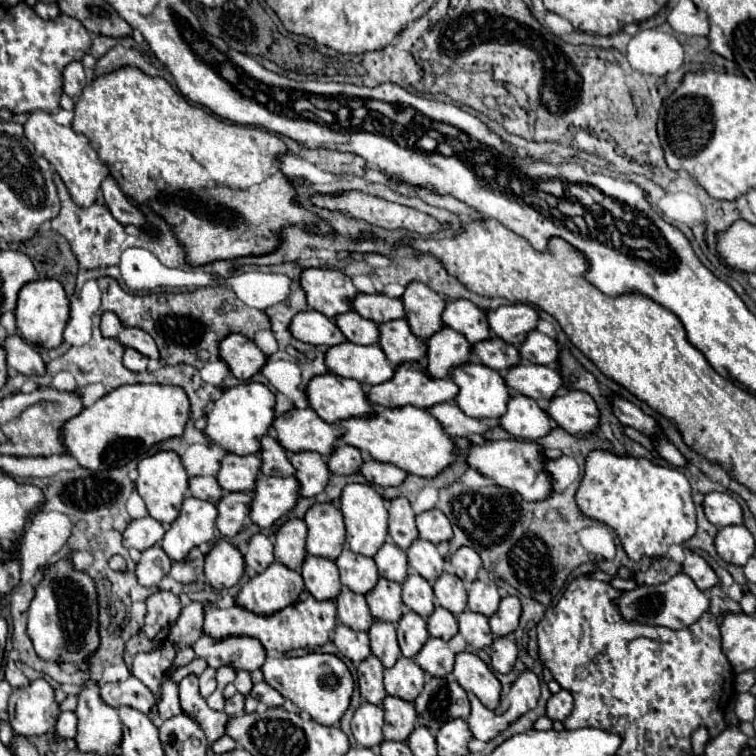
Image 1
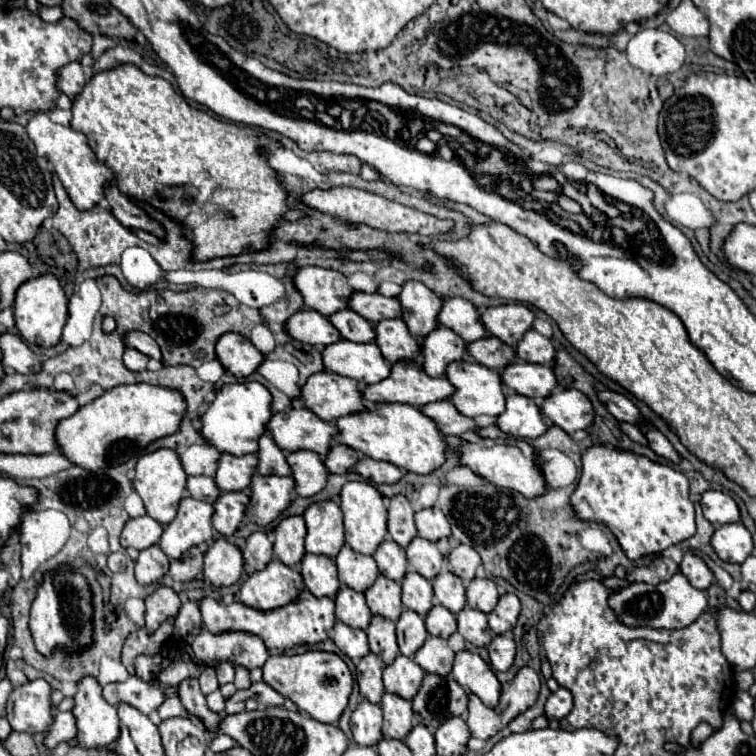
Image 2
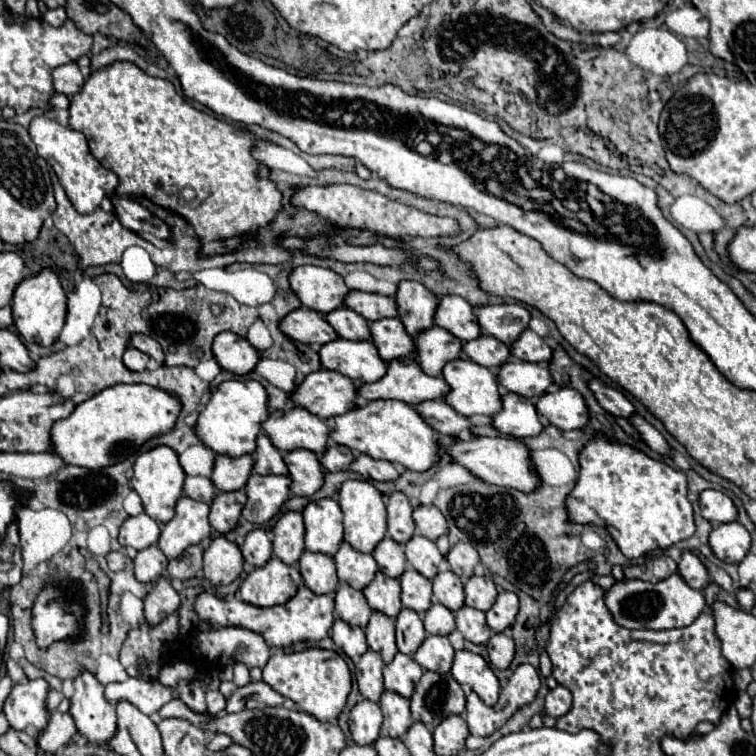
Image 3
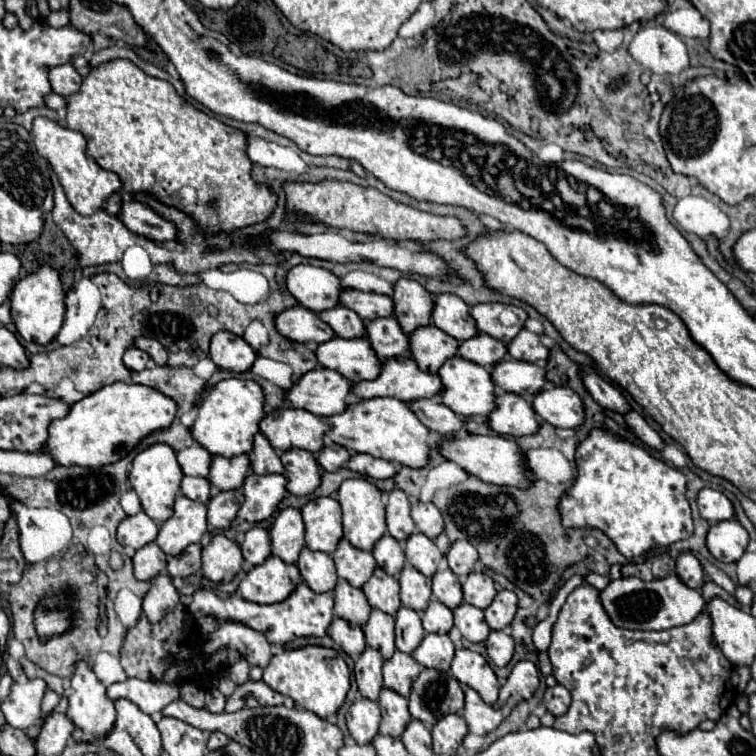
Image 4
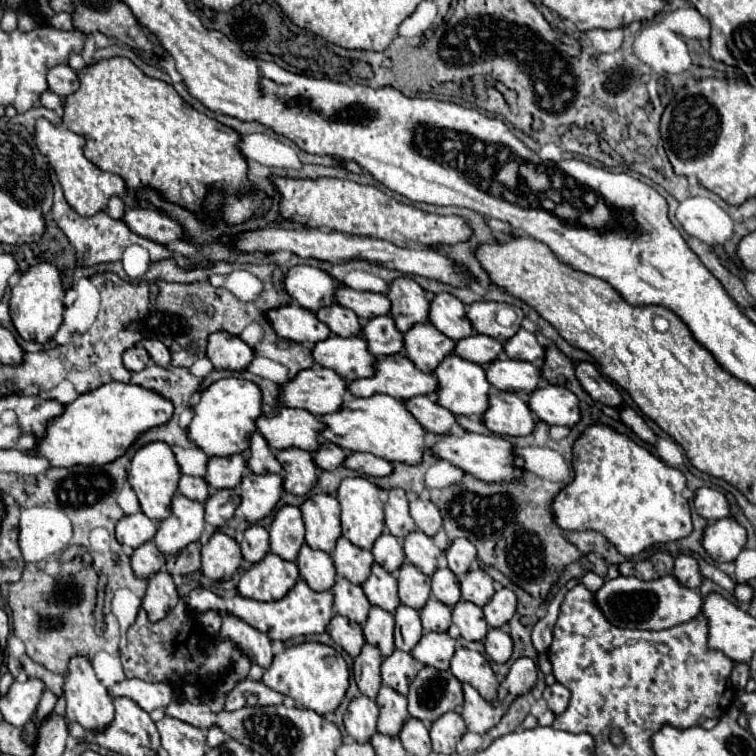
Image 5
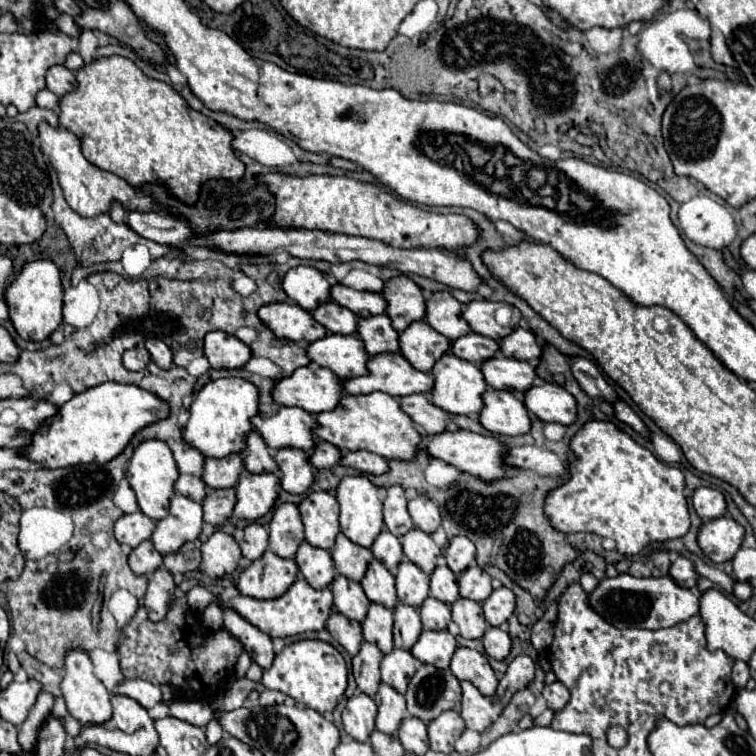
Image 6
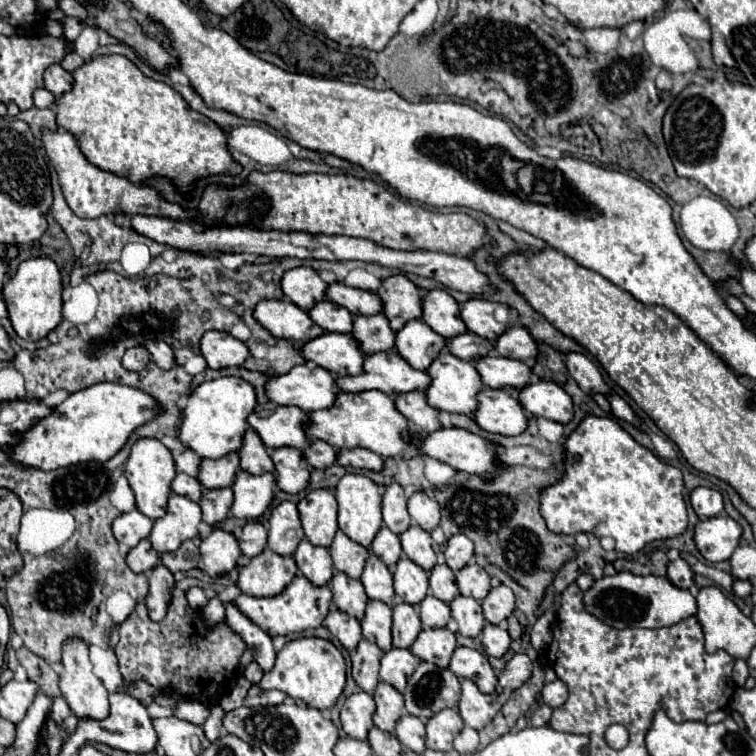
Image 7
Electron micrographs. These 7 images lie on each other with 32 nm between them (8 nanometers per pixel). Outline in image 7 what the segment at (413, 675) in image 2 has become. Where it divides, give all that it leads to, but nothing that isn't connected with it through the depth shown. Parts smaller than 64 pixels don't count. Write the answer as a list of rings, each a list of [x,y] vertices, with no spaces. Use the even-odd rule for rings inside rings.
[[[392,648],[380,660],[380,678],[386,684],[394,686],[398,692],[404,692],[408,676],[412,676],[416,664],[420,664],[420,660],[410,650]]]

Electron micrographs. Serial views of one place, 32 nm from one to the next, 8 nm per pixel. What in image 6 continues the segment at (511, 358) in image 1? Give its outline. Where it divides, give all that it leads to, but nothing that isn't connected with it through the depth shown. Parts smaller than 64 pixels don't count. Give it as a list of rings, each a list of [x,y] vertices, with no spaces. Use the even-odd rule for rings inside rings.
[[[474,332],[452,342],[452,352],[458,358],[468,360],[468,362],[476,362],[476,364],[482,364],[482,362],[494,358],[498,350],[500,350],[500,344],[496,340],[492,340],[488,336],[474,334]]]

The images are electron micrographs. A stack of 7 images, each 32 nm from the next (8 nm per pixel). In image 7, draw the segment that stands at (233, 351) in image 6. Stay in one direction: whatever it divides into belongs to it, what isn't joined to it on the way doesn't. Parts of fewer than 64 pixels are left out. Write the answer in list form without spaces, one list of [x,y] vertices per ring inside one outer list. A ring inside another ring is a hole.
[[[206,332],[202,336],[202,356],[208,362],[208,368],[230,368],[230,366],[242,366],[246,358],[250,356],[250,350],[244,342],[236,340],[228,332]]]

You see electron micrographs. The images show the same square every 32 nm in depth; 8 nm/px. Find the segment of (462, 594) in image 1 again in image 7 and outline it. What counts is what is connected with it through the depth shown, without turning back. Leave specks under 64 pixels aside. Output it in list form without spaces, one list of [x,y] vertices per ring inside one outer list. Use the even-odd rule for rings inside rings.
[[[438,564],[432,568],[432,572],[430,572],[430,594],[436,596],[438,600],[446,602],[446,604],[450,604],[456,598],[456,594],[458,594],[456,578],[446,564]]]

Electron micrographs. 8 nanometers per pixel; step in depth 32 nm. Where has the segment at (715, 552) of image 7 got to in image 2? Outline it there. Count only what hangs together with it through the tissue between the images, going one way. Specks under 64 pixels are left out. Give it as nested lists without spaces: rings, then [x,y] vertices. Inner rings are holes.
[[[726,524],[718,528],[712,536],[712,546],[724,562],[734,564],[742,564],[754,548],[752,536],[744,528],[744,524]]]

